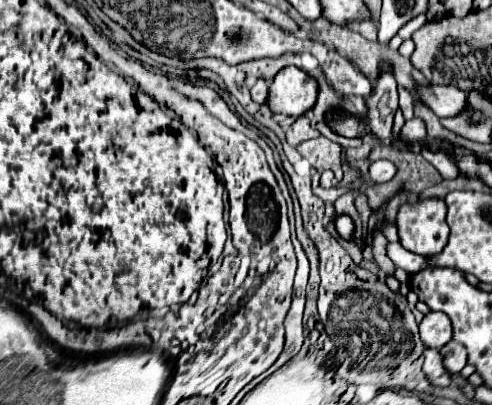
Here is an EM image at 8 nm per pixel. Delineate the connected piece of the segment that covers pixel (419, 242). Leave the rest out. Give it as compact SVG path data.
M424 199L416 205L404 205L398 213L398 235L404 249L419 255L434 255L442 251L448 241L448 225L446 225L446 207L442 199Z

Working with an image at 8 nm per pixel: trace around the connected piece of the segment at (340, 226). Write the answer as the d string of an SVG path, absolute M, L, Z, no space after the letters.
M346 213L334 215L332 223L334 223L334 227L342 239L354 239L354 221L350 219L350 215L346 215Z

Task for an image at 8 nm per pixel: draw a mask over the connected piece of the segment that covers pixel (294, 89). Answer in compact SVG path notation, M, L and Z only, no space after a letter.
M284 67L268 89L268 107L272 113L300 117L314 107L318 83L298 67Z

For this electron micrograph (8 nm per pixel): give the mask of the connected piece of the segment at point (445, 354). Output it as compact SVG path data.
M450 341L446 343L442 349L440 349L440 355L444 359L444 367L450 371L450 373L460 373L462 367L466 365L466 347L456 343L456 341Z

